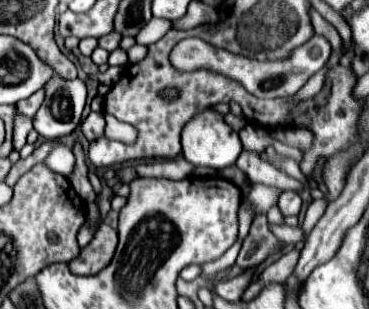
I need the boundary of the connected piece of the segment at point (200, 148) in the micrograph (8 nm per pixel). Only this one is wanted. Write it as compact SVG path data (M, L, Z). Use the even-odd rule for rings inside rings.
M208 107L208 111L204 109L200 115L194 115L182 131L182 155L192 165L224 169L224 167L234 165L240 153L242 153L242 143L240 143L238 133L224 121L224 115L220 115L212 107Z

